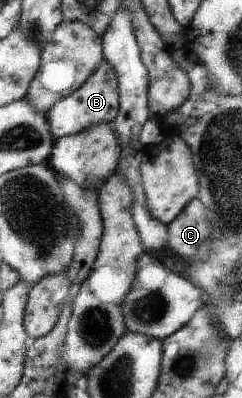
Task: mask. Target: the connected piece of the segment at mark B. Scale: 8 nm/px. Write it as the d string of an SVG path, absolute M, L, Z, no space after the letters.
M104 60L79 90L60 100L53 110L50 110L49 117L54 134L60 139L101 123L113 123L119 110L121 101L118 99L118 73L114 71L109 61Z

